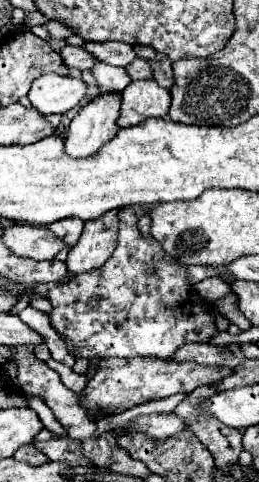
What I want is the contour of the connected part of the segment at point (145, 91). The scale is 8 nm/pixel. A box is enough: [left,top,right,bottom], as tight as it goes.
[118,78,170,126]

